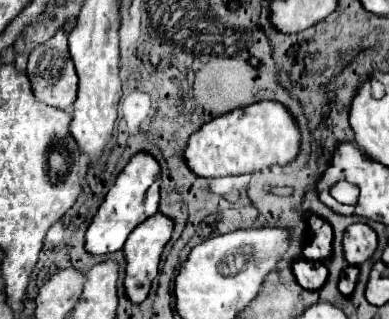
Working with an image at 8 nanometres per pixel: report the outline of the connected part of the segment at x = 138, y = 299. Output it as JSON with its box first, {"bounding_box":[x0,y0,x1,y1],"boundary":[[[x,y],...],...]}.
{"bounding_box":[124,213,174,303],"boundary":[[[156,213],[152,215],[152,219],[146,219],[144,223],[140,223],[140,227],[136,227],[128,241],[124,243],[124,259],[126,259],[126,277],[124,277],[124,293],[128,297],[130,303],[142,303],[148,295],[148,289],[150,289],[150,283],[154,281],[156,273],[158,273],[158,261],[160,261],[160,253],[164,249],[164,245],[168,243],[170,235],[172,235],[172,229],[174,229],[174,223]]]}

